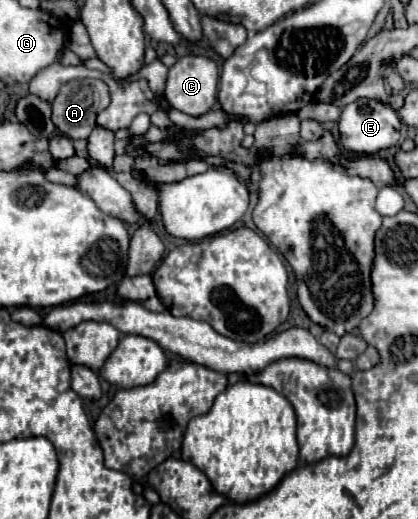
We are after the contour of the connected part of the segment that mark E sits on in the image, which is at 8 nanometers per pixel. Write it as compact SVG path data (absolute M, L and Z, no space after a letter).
M361 98L343 108L341 118L339 118L339 142L345 150L355 152L355 154L377 154L397 144L399 128L401 128L399 116L391 106L377 100Z

